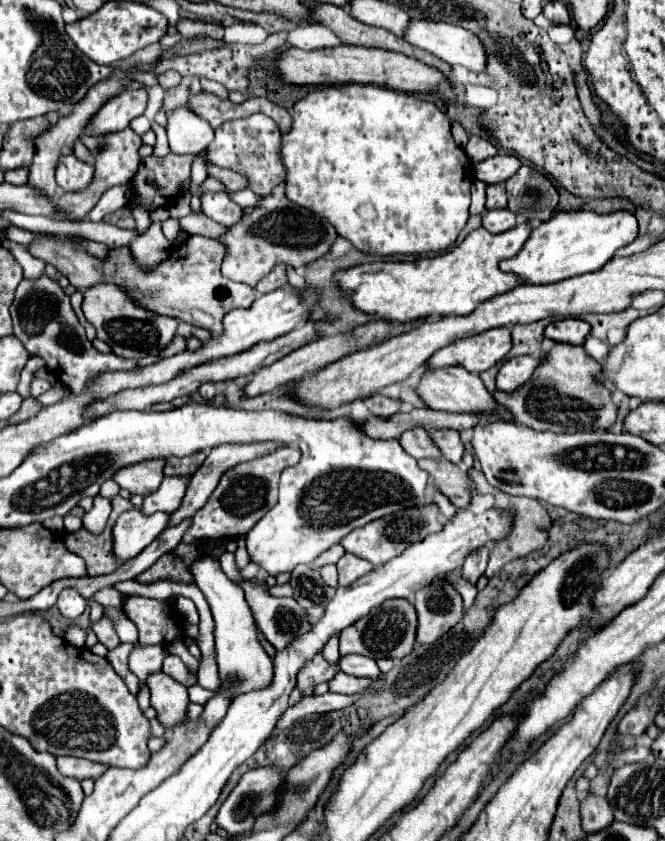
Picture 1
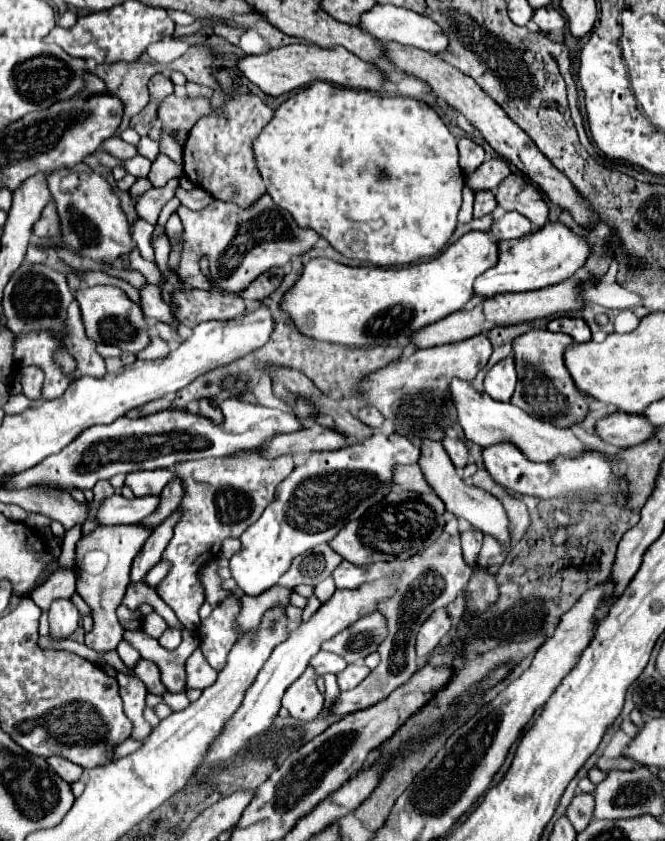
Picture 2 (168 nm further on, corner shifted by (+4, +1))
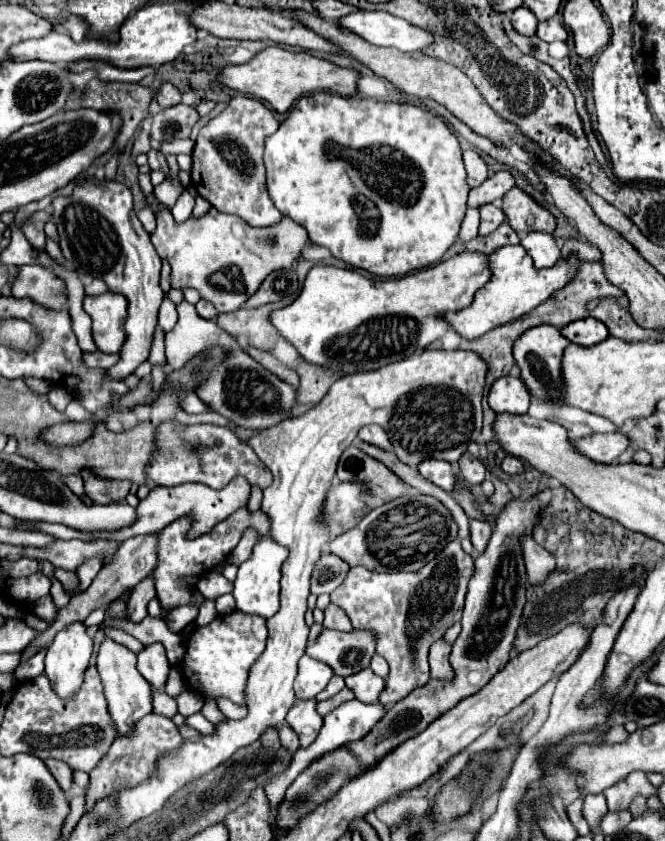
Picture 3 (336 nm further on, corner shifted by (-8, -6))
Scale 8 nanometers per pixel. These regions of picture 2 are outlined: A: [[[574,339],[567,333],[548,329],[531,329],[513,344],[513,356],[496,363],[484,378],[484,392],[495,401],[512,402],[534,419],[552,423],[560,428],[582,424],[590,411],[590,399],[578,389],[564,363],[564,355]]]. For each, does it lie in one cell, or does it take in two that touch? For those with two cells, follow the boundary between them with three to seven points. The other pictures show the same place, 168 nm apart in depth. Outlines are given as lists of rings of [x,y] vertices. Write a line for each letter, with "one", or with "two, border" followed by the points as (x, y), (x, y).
A: two, border (513, 355), (517, 380), (509, 399), (510, 401)

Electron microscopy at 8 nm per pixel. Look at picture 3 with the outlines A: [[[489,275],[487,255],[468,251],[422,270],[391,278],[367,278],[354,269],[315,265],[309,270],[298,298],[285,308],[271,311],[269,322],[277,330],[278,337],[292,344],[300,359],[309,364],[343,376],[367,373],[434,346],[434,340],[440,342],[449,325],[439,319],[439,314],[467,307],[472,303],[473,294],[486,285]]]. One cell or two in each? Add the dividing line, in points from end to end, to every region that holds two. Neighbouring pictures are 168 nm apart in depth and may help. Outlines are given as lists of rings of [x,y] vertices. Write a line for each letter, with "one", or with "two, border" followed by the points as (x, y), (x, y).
A: one

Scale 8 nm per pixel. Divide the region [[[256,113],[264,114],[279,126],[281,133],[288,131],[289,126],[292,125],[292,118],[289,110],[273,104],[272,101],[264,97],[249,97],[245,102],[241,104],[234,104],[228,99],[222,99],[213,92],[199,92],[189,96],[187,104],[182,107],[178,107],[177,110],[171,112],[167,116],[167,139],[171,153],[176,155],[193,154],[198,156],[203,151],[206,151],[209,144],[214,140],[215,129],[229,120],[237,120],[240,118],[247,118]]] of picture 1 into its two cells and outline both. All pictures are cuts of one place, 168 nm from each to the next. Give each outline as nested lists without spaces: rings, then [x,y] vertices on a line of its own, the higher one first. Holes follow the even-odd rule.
[[[199,92],[189,96],[186,106],[196,116],[206,120],[212,129],[219,128],[220,125],[229,120],[247,118],[256,113],[264,114],[279,126],[281,133],[288,131],[292,125],[292,118],[289,110],[273,104],[272,101],[264,97],[249,97],[241,104],[234,104],[228,99],[222,99],[213,92]]]
[[[186,105],[178,107],[167,118],[167,139],[173,154],[198,156],[214,140],[215,129]]]

